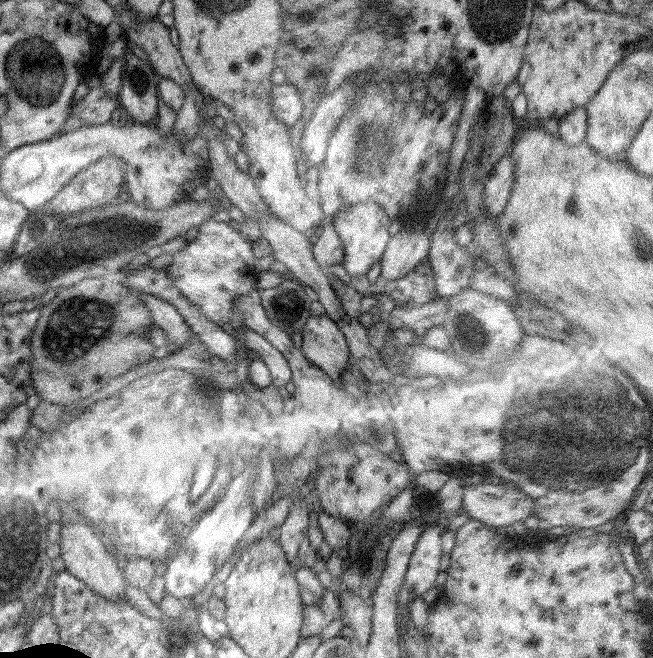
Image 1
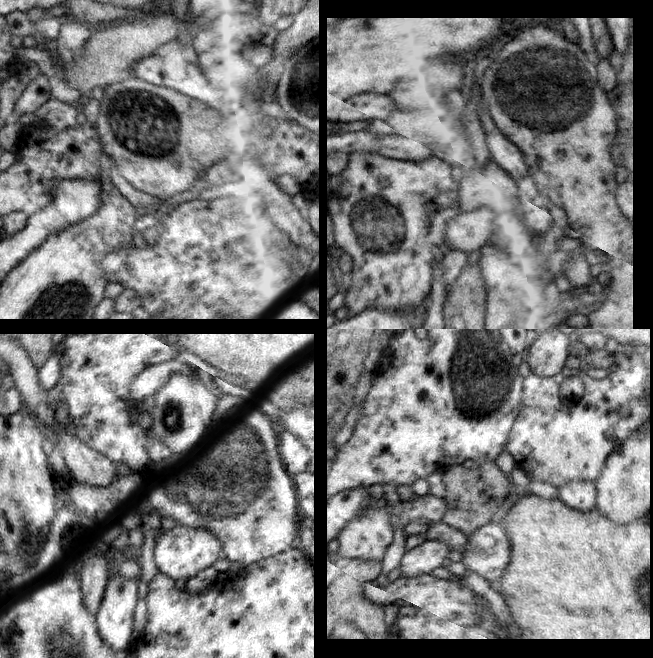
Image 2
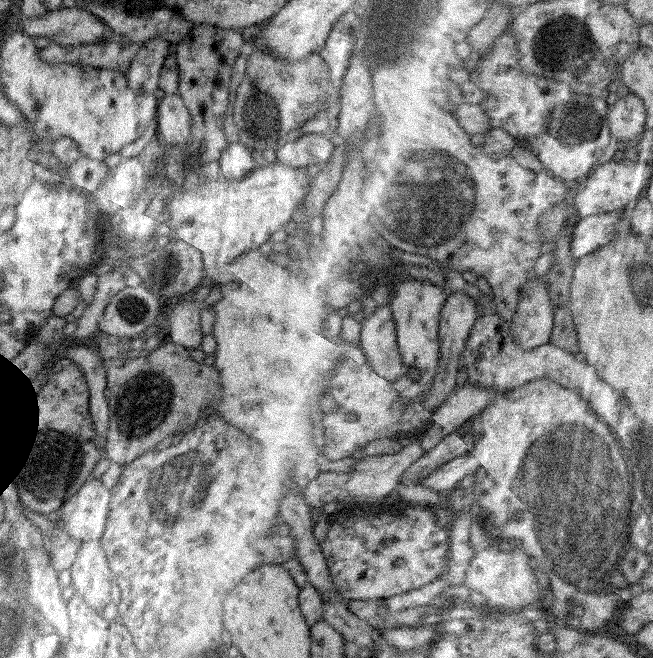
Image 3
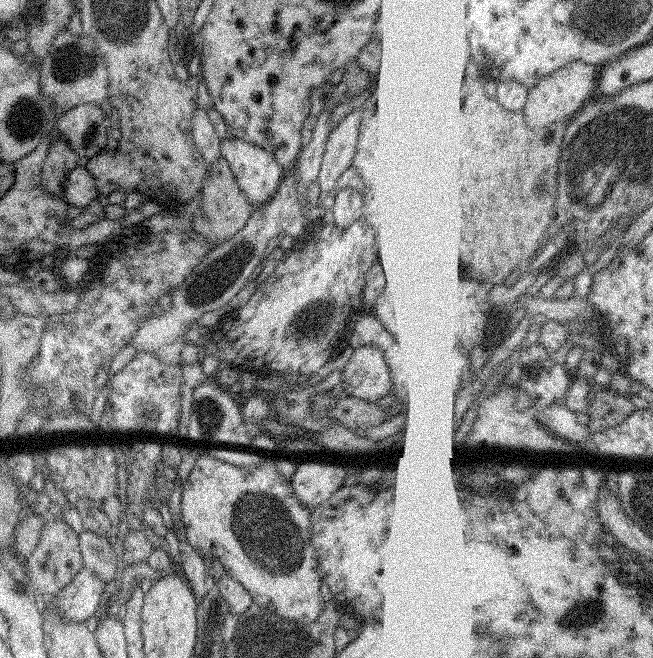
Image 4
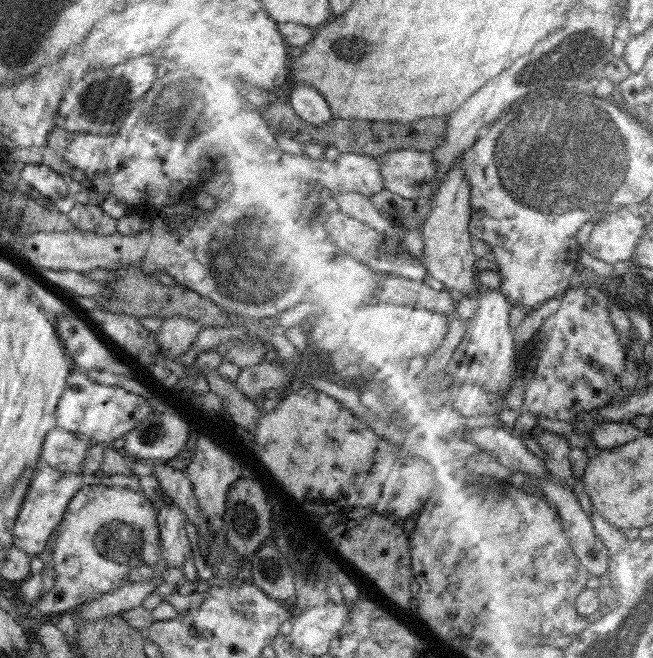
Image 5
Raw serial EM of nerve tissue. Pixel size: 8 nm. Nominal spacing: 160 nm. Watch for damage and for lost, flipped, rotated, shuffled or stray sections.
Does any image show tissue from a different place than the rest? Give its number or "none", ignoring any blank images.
none

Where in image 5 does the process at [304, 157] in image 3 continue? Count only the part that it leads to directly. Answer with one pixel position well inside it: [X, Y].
[178, 334]

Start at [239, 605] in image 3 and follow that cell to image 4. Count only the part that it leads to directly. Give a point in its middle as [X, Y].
[170, 629]

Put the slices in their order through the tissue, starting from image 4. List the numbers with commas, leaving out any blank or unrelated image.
4, 2, 1, 5, 3

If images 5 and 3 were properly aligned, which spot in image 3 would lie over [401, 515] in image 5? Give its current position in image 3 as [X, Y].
[227, 423]

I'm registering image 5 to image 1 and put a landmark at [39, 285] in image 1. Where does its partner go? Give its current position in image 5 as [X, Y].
[325, 586]

